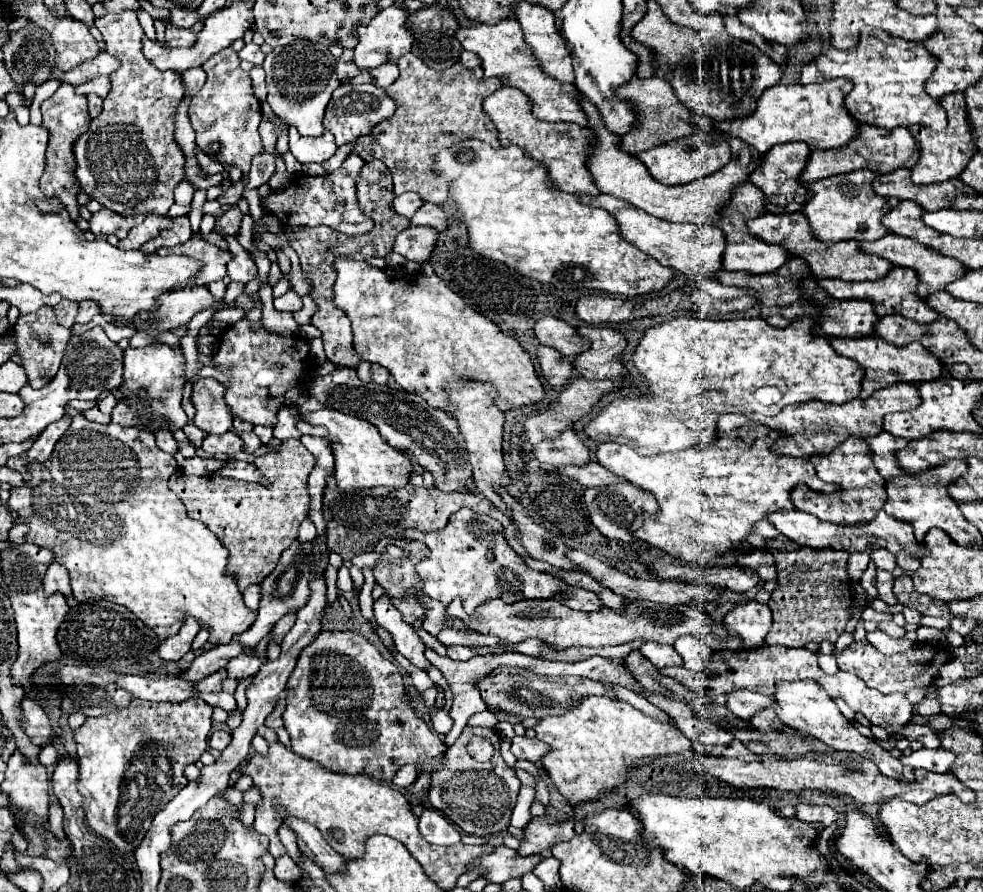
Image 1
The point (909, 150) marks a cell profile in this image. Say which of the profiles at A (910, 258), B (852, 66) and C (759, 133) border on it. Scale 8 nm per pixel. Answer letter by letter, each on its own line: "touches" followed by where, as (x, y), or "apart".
A: apart
B: touches (878, 126)
C: touches (843, 145)

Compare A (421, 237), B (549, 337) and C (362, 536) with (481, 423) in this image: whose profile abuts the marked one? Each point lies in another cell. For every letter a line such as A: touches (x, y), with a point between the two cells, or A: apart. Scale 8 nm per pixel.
A: apart
B: apart
C: touches (492, 502)

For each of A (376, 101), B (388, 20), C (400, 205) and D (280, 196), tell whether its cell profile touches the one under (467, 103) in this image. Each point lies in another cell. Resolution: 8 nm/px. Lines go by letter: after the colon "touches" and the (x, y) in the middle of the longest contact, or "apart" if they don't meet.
A: touches (382, 120)
B: touches (401, 55)
C: touches (413, 192)
D: touches (359, 156)

